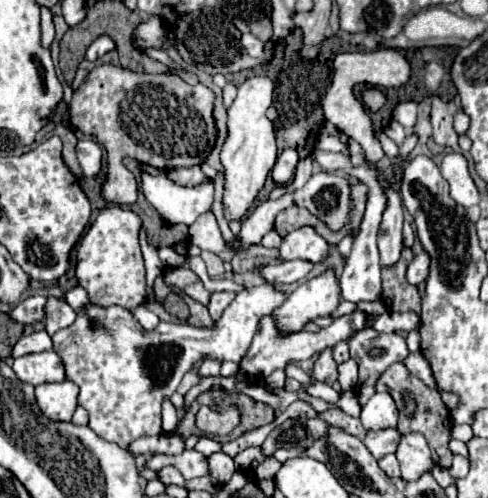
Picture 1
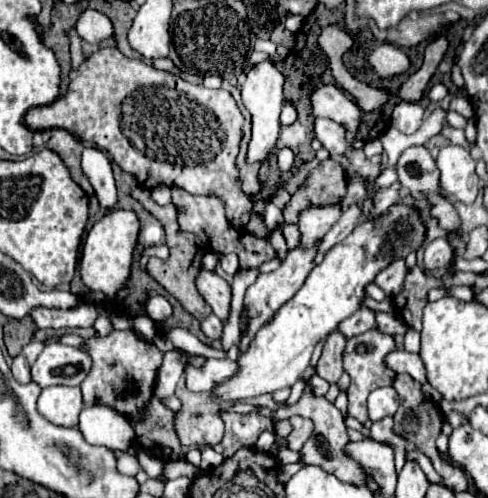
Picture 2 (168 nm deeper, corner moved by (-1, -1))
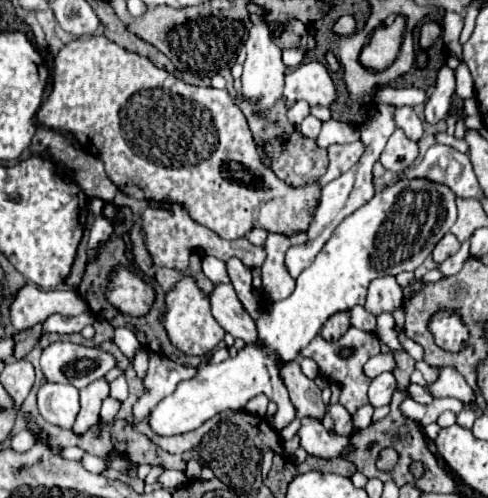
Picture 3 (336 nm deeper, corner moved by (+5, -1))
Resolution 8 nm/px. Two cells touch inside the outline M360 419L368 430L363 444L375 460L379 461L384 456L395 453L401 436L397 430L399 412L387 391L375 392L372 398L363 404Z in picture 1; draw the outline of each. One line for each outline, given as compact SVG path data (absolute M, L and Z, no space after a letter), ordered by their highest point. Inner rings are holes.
M387 391L375 392L372 398L363 404L360 419L368 431L397 429L399 412Z
M397 429L368 431L363 444L365 444L374 459L379 461L384 456L395 453L400 436L401 433Z

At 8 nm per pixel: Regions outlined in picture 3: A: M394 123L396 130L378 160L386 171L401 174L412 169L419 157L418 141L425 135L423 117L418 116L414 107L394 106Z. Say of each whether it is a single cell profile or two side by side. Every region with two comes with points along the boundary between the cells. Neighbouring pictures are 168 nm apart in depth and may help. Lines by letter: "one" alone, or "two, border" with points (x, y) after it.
A: two, border (396, 128), (398, 127), (406, 136), (417, 142)

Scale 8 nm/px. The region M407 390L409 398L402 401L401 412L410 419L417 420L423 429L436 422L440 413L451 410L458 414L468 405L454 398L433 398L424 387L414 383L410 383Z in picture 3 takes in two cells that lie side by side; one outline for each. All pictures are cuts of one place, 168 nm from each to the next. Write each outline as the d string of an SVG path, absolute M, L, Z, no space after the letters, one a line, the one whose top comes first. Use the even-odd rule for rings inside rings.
M410 383L407 390L409 393L409 397L411 397L411 399L416 401L416 403L419 403L422 405L423 404L429 405L433 401L433 397L431 395L431 393L426 391L424 389L424 387L418 385L418 384Z
M409 397L405 401L402 401L400 409L403 415L417 420L424 429L426 425L436 422L440 413L451 410L455 414L458 414L467 405L467 403L454 398L433 398L433 401L429 405L422 405Z

